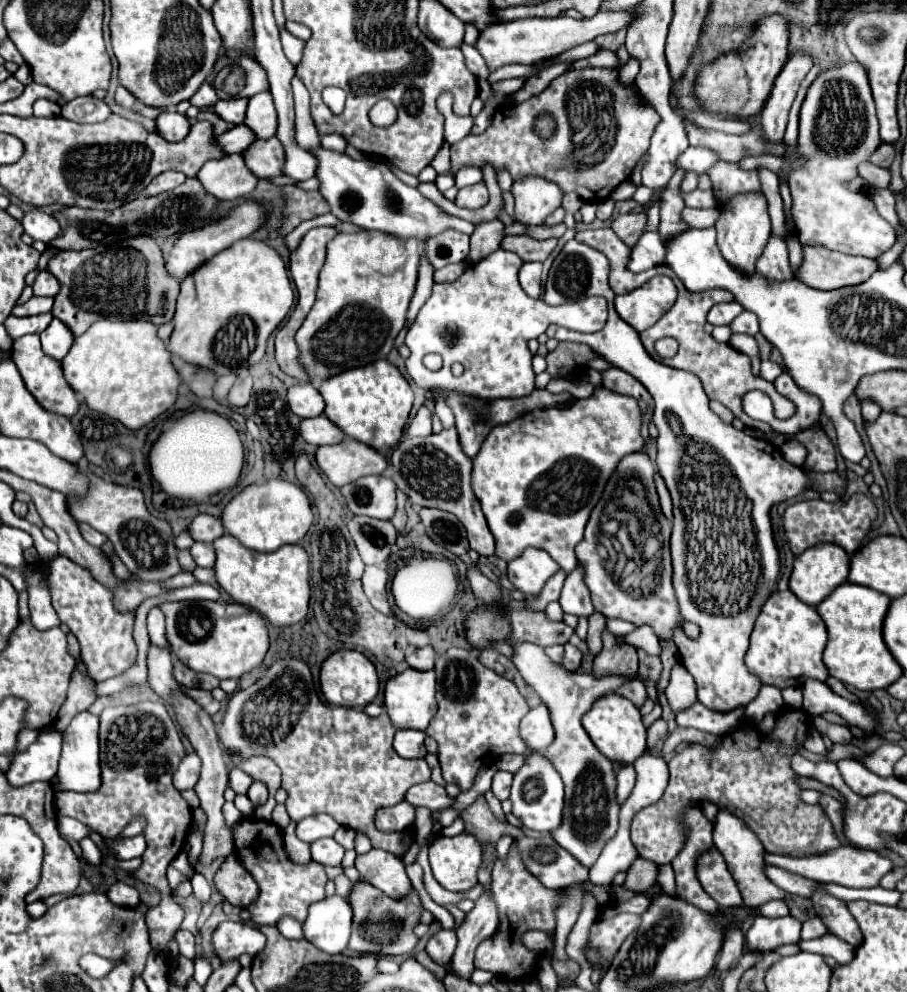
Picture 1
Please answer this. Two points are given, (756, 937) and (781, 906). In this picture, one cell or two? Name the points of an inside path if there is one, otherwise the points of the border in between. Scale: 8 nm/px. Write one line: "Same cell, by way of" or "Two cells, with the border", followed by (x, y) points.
Two cells, with the border (758, 914), (770, 918), (787, 916), (788, 914), (790, 914)

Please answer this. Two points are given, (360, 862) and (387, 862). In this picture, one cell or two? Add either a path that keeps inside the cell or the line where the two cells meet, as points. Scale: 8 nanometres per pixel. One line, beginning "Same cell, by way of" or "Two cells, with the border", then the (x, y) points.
Same cell, by way of (374, 862)

